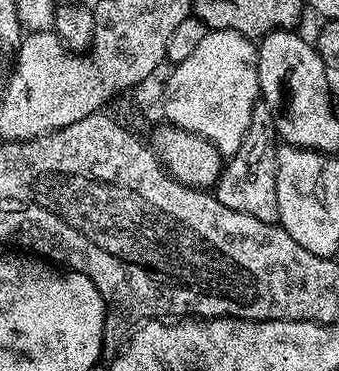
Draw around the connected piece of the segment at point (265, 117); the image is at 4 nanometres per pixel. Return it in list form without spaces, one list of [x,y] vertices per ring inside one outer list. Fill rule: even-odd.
[[[260,101],[253,109],[245,141],[241,141],[241,149],[237,149],[237,153],[226,160],[219,181],[213,188],[215,199],[237,213],[249,213],[249,217],[257,217],[257,221],[278,224],[276,150],[277,136],[273,113],[269,113],[269,105]]]

